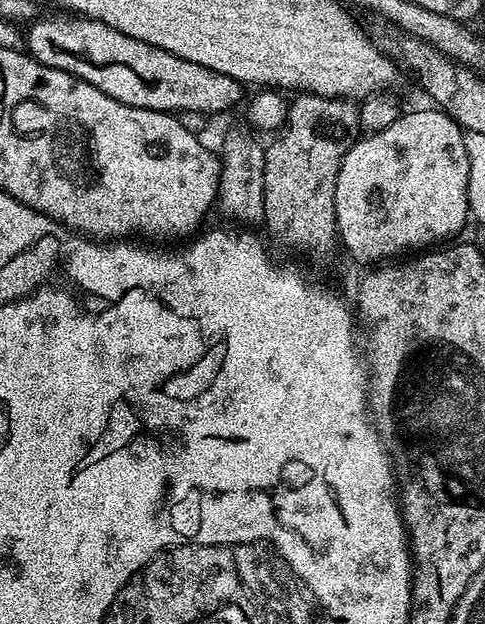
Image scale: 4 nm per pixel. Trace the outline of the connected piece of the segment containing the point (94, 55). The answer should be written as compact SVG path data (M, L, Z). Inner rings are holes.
M36 17L25 32L26 51L49 68L64 70L93 84L93 88L101 88L105 96L113 96L121 104L146 110L185 110L188 115L205 116L231 110L244 101L244 83L213 72L213 68L173 56L173 52L145 44L145 40L125 36L125 32L117 32L117 28L109 28L95 18L63 17L67 18Z

